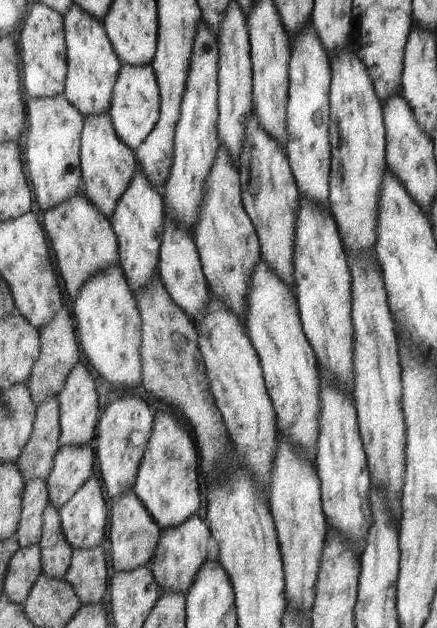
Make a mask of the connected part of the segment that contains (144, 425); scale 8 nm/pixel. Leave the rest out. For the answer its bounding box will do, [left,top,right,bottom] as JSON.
[94,396,154,498]

